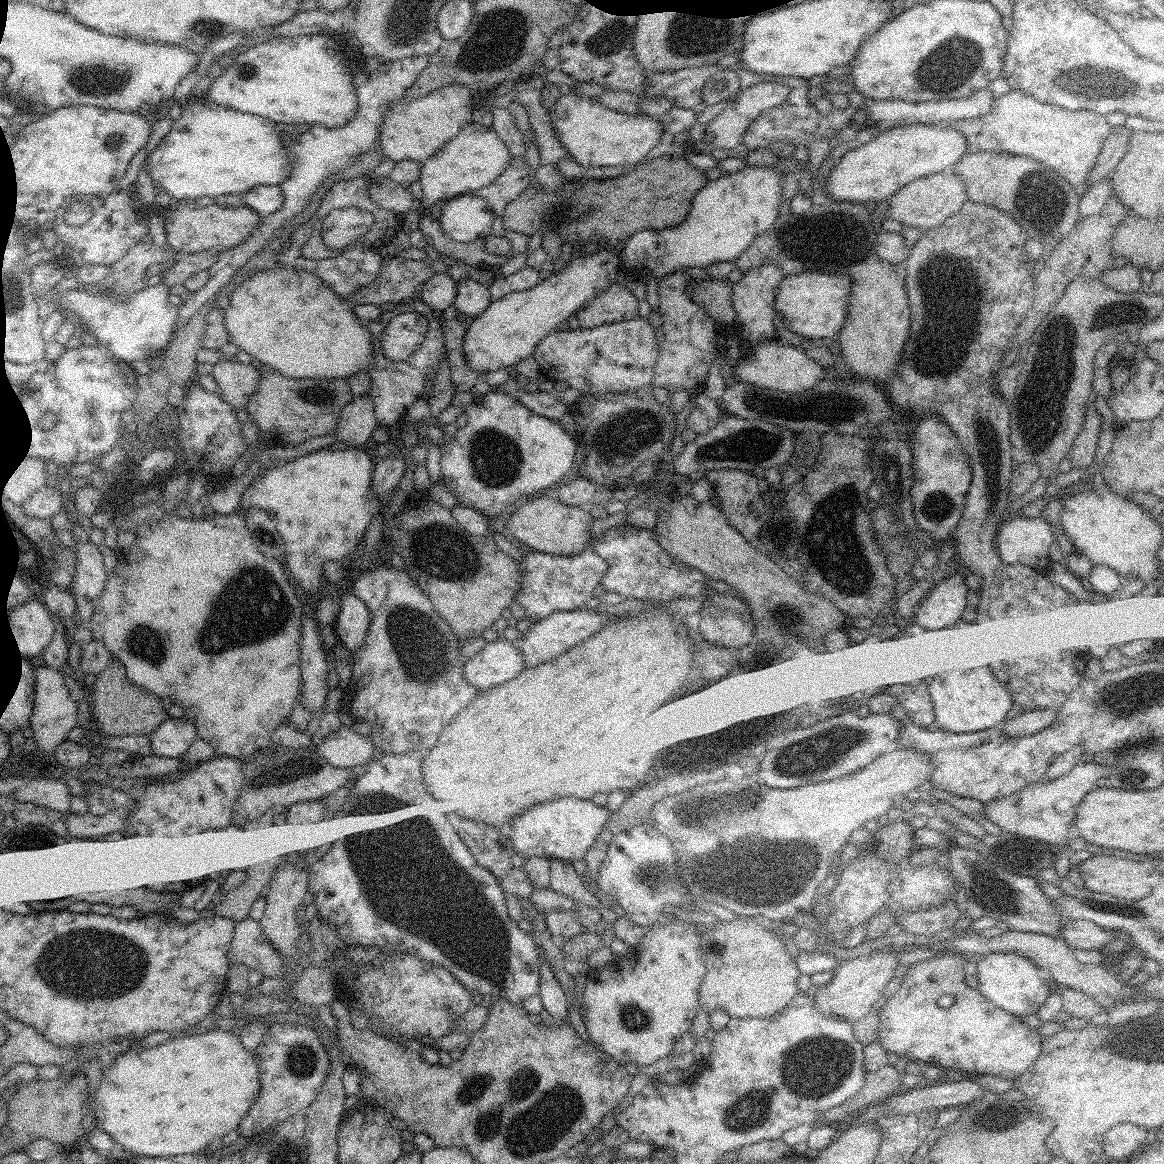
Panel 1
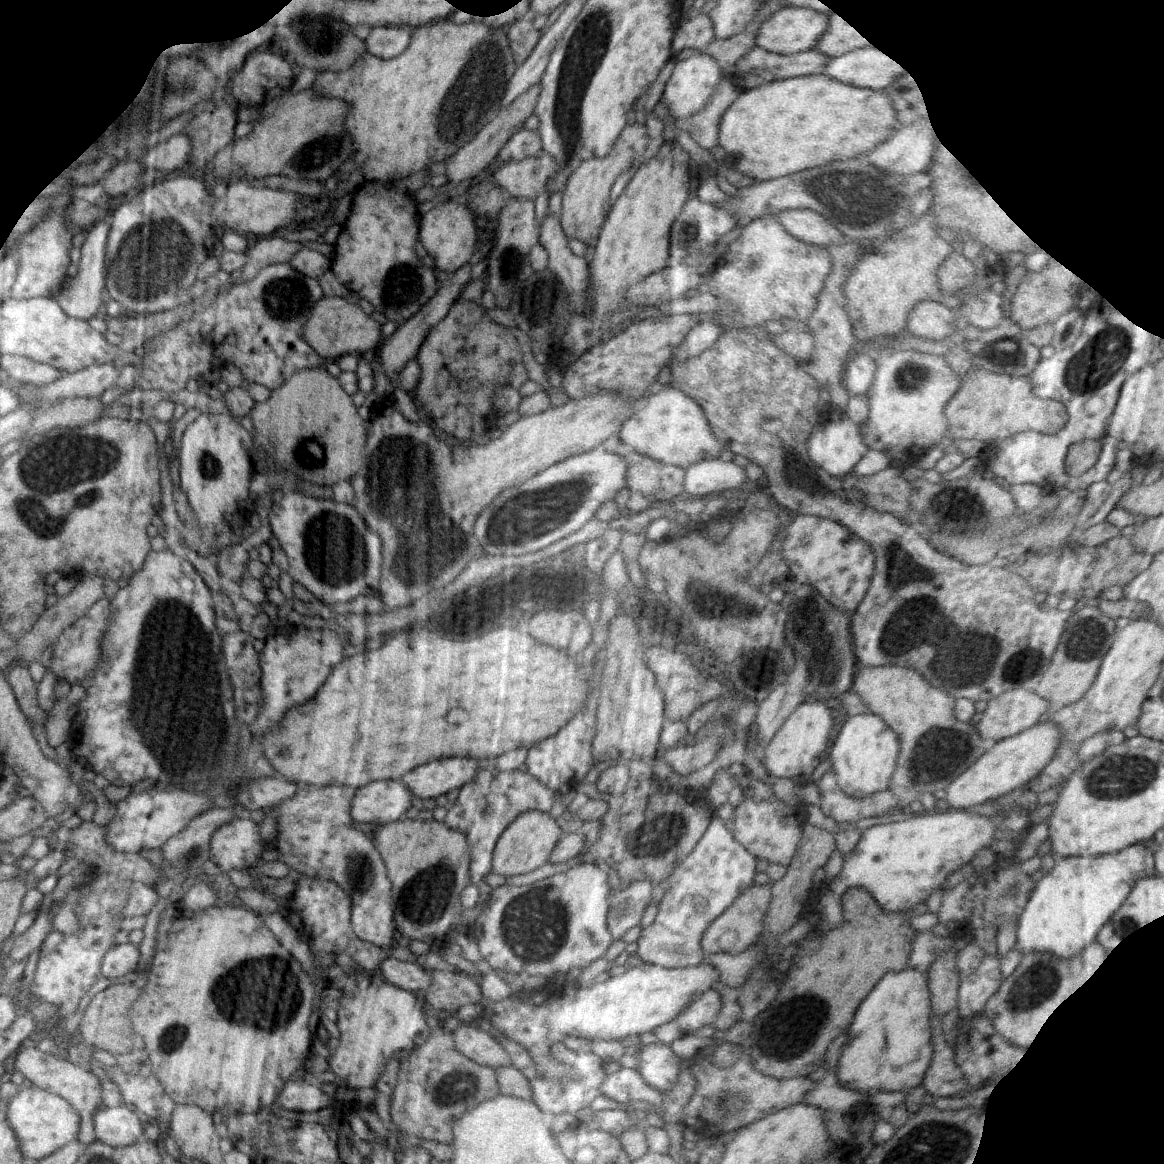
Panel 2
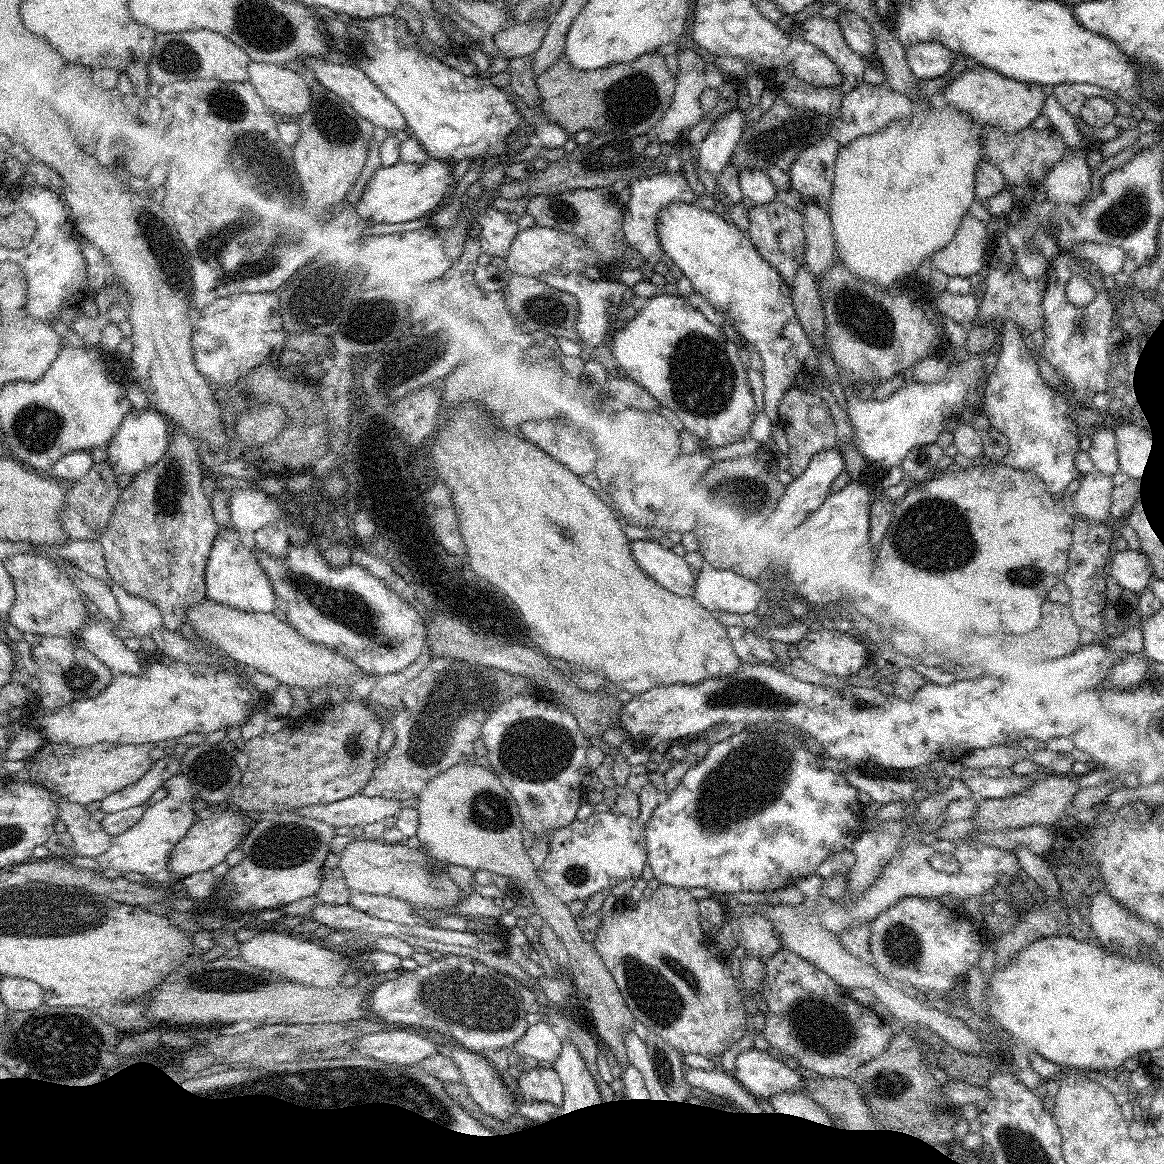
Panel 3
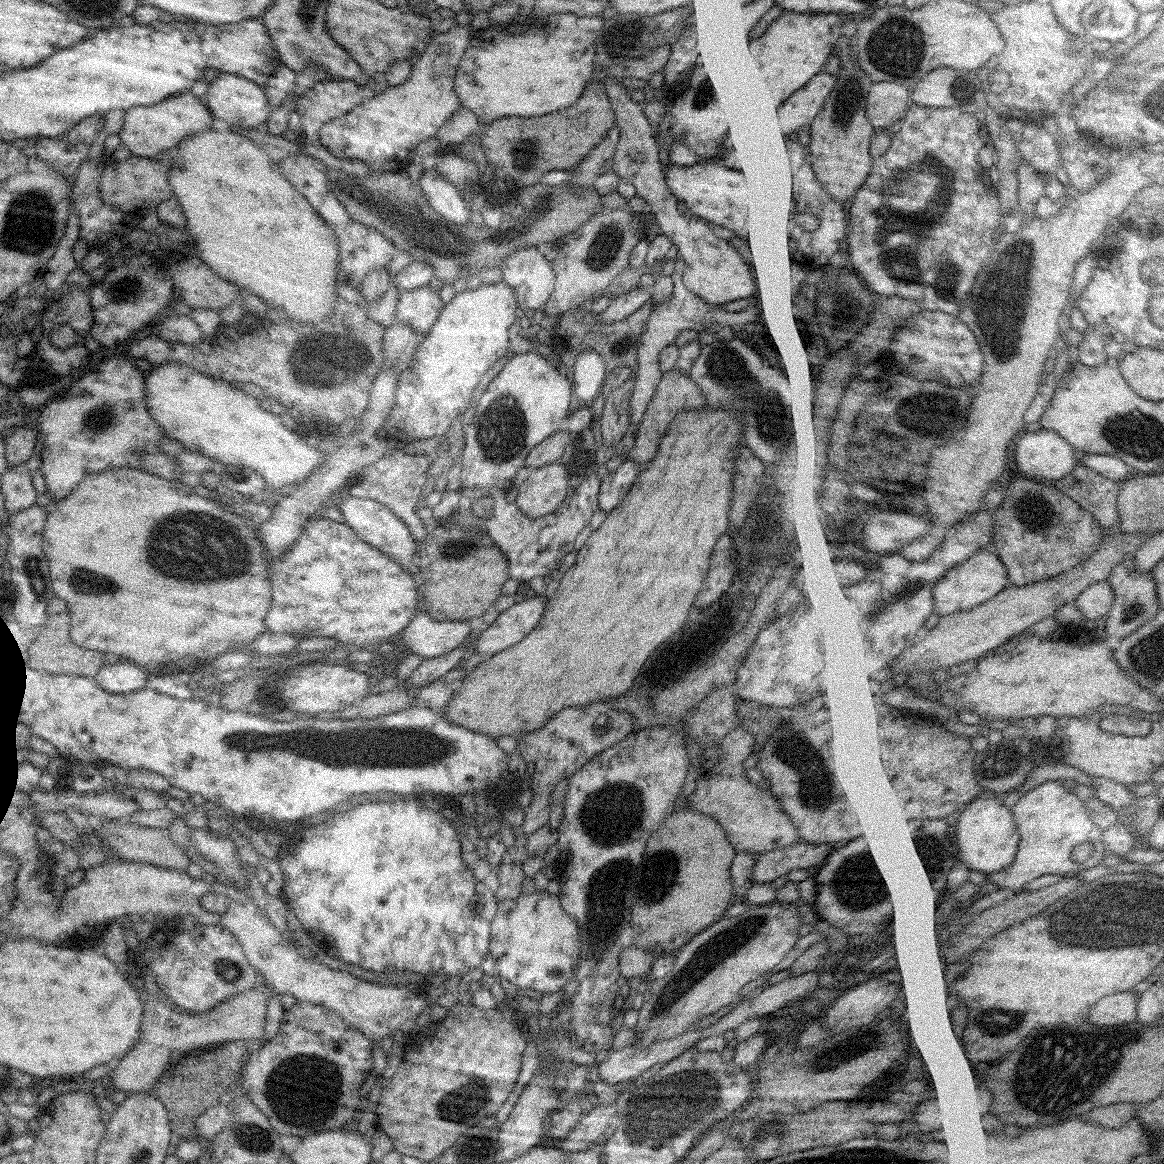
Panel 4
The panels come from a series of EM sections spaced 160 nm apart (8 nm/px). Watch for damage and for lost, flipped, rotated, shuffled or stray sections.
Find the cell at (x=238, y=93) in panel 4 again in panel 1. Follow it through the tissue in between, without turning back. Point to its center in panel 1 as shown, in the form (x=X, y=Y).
(x=266, y=200)

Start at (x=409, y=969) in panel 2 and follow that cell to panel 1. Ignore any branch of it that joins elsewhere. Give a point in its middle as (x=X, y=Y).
(x=387, y=473)

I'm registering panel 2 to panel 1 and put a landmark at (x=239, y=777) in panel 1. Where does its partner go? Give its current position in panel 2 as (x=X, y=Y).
(x=137, y=895)

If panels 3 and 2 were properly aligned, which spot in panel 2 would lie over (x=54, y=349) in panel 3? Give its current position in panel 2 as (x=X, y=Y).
(x=960, y=429)

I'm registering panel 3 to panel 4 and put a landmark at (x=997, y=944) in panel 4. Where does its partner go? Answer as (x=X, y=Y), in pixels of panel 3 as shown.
(x=168, y=928)

